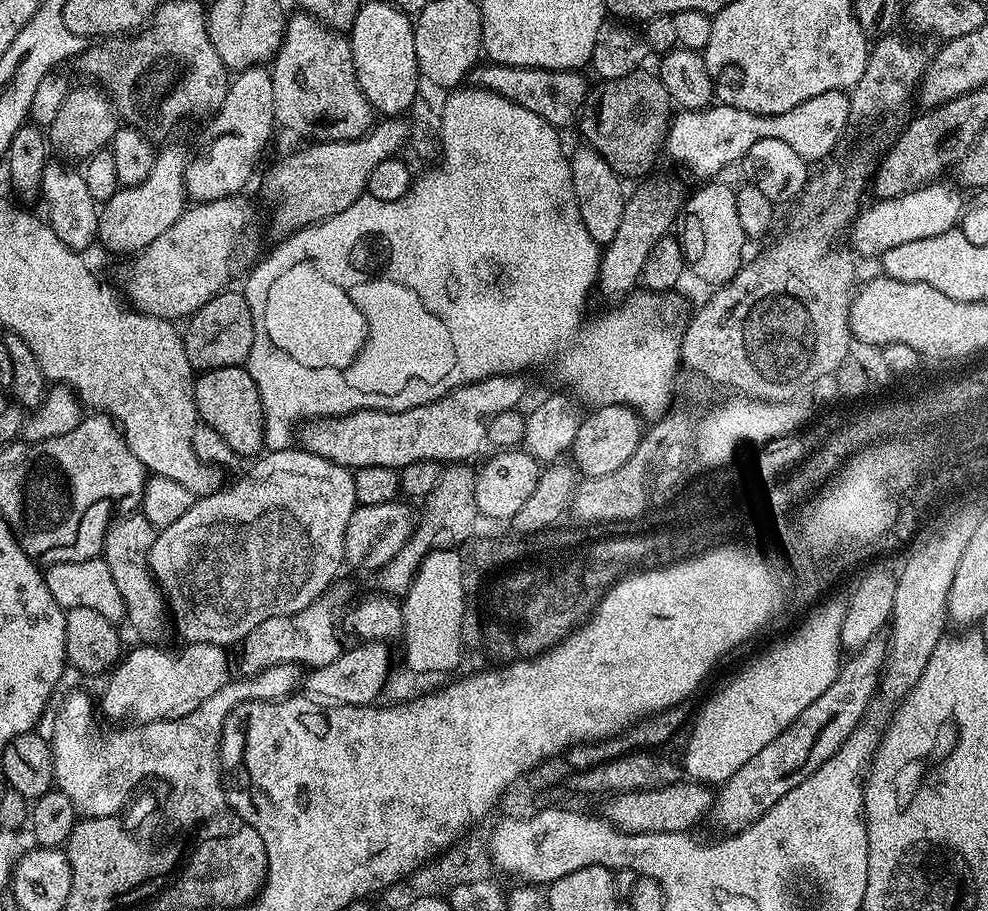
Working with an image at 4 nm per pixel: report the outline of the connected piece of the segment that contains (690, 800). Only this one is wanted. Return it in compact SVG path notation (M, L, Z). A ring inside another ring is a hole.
M707 783L666 784L647 790L621 792L606 812L607 819L624 832L688 832L703 816L711 813L714 792Z

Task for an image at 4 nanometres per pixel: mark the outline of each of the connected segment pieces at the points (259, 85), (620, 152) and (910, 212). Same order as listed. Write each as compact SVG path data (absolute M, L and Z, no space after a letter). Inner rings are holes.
M264 66L239 69L231 77L226 98L222 98L208 122L208 129L196 152L194 148L191 153L184 175L184 191L196 202L235 196L245 191L244 187L272 136L272 128L277 127L271 71Z
M635 70L618 77L616 80L604 80L596 88L589 91L584 99L584 107L580 109L578 129L584 135L583 143L589 148L598 150L606 162L621 178L628 176L644 176L656 164L656 159L664 152L664 142L668 138L668 128L672 124L674 105L666 86L655 71Z
M944 182L926 184L898 198L876 200L870 208L865 207L850 224L853 246L864 256L879 258L886 250L894 250L894 246L953 231L964 214L966 196L959 187L951 188L948 184L940 183Z

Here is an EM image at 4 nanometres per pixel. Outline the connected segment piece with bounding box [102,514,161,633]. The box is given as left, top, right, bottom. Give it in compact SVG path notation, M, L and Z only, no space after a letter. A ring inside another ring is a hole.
M129 514L117 519L104 535L102 558L106 566L110 566L110 574L122 594L122 602L126 602L126 624L133 633L144 624L144 604L148 604L148 596L157 596L160 589L152 573L148 570L148 551L156 541L157 529L153 528L142 514Z

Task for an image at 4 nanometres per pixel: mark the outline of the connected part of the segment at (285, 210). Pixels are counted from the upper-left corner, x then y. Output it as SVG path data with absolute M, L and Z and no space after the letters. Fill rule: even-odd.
M384 118L380 121L373 123L372 127L368 129L368 133L365 136L359 136L356 140L326 140L323 142L312 142L309 148L300 148L297 152L289 154L285 160L280 160L272 169L268 172L268 192L273 196L274 199L280 200L277 204L276 209L272 212L272 228L280 235L280 238L287 238L292 235L293 232L299 232L302 228L308 228L311 224L321 224L326 218L330 218L334 214L342 214L342 210L346 210L346 206L350 206L360 196L365 195L368 179L370 178L371 172L374 170L374 166L378 166L378 162L382 162L388 156L395 156L401 150L400 147L407 145L410 140L410 128L407 123L403 124L403 119L400 118Z

